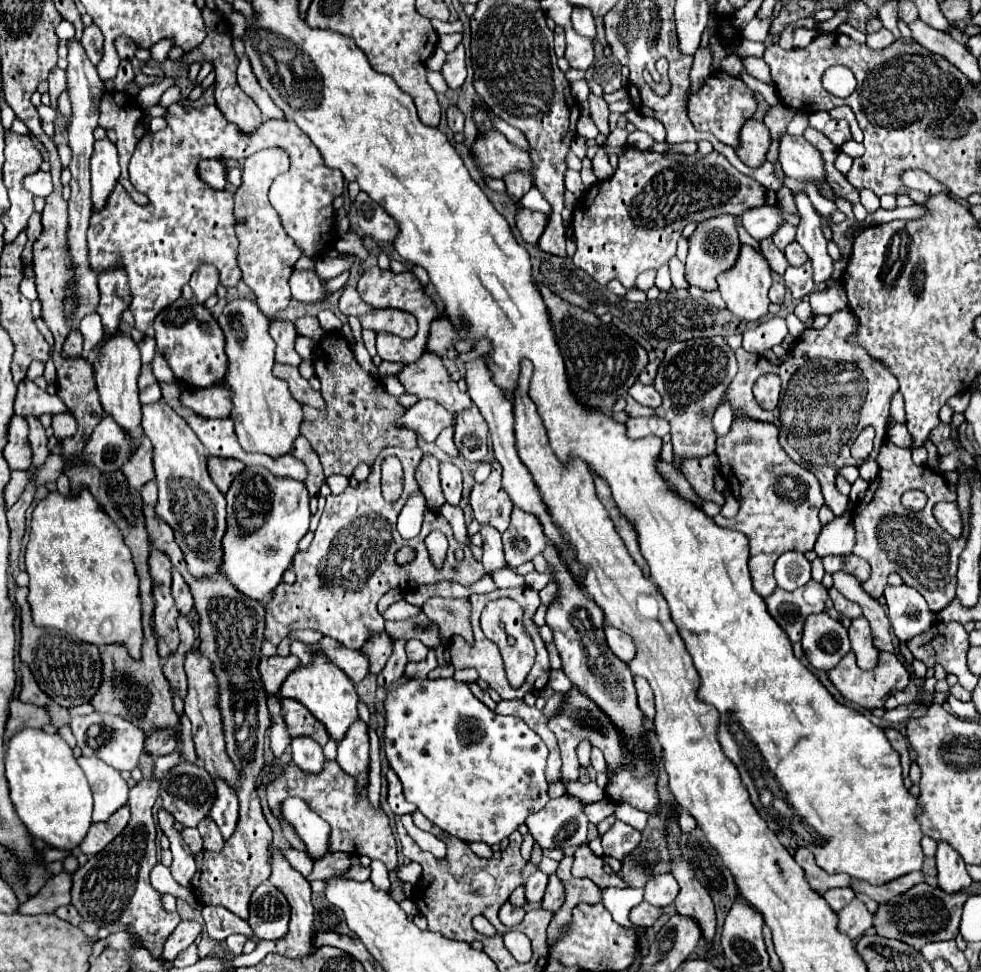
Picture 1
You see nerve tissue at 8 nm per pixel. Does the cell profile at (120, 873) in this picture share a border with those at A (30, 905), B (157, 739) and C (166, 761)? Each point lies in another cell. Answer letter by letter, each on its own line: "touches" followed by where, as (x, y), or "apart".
A: touches (70, 889)
B: touches (148, 754)
C: touches (151, 771)

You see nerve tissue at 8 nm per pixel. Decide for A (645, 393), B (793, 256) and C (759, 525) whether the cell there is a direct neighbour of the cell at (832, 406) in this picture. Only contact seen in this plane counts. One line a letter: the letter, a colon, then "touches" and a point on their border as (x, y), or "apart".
A: apart
B: apart
C: touches (786, 452)

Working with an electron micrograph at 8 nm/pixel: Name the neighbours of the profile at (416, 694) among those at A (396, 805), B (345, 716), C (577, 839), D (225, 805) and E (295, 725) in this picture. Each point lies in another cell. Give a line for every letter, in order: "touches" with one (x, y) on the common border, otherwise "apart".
A: touches (401, 789)
B: apart
C: touches (537, 810)
D: apart
E: apart

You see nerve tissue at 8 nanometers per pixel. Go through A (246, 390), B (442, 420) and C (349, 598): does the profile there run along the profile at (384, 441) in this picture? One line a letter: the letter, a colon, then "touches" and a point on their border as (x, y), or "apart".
A: touches (302, 420)
B: touches (405, 428)
C: touches (392, 446)

